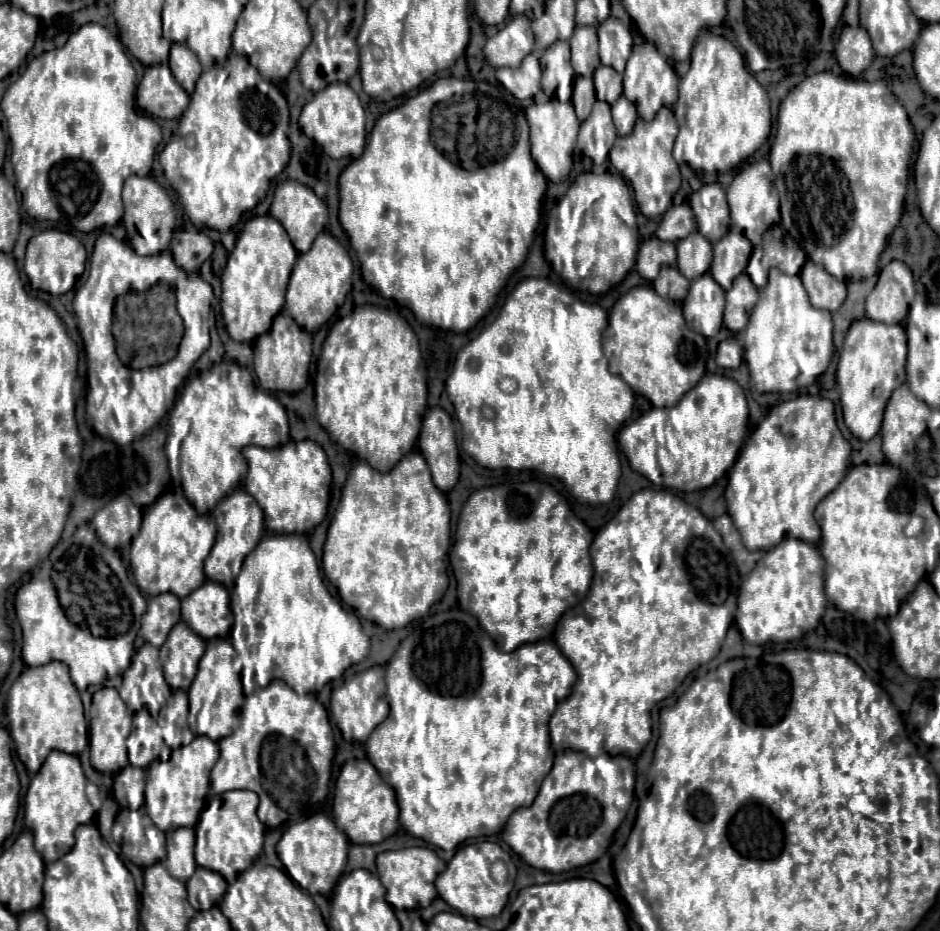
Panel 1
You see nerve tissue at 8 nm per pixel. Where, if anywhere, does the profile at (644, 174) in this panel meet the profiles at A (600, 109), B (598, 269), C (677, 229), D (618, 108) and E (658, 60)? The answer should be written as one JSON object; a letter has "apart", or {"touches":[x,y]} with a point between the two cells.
{"A":{"touches":[610,148]},"B":{"touches":[630,187]},"C":{"touches":[664,212]},"D":{"touches":[631,131]},"E":{"touches":[656,114]}}

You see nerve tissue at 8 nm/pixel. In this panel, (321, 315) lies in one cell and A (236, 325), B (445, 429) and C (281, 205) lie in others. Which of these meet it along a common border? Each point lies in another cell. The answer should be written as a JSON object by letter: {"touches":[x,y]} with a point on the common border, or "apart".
{"A":{"touches":[287,282]},"B":"apart","C":{"touches":[312,242]}}

